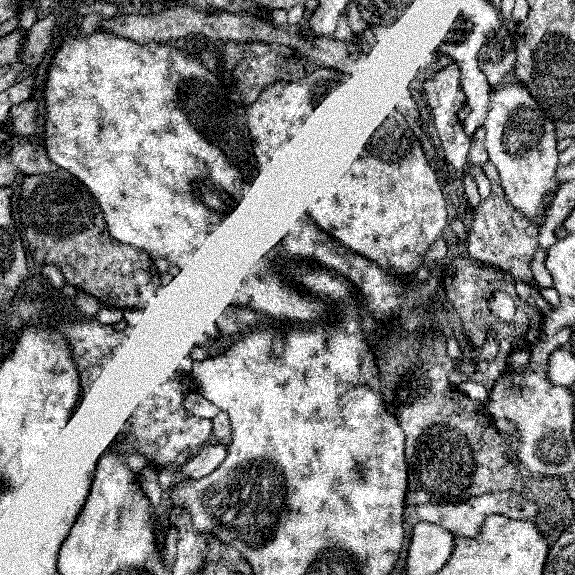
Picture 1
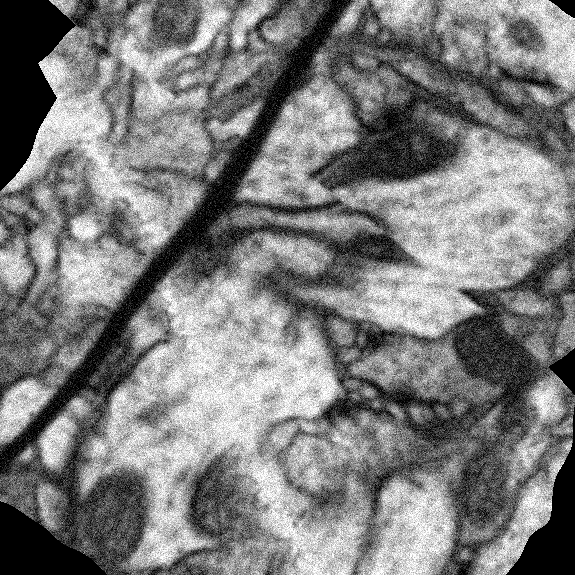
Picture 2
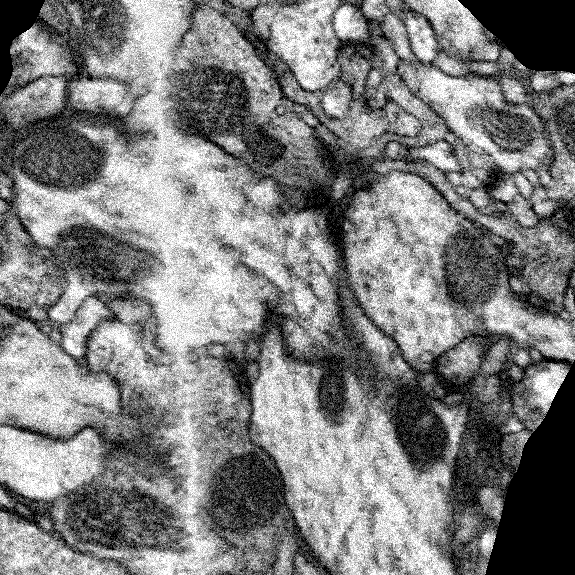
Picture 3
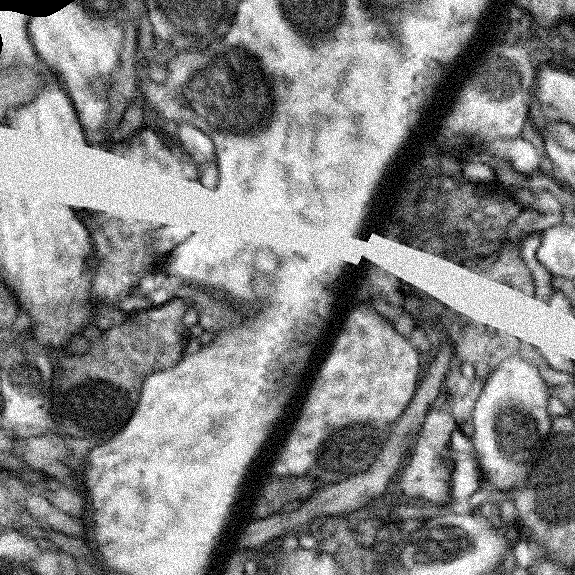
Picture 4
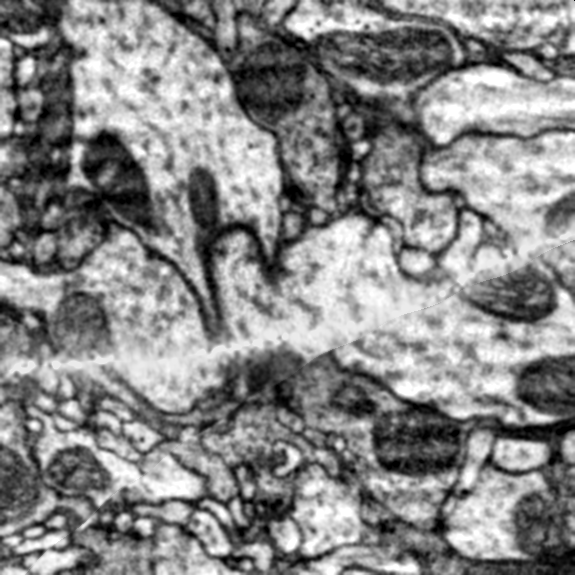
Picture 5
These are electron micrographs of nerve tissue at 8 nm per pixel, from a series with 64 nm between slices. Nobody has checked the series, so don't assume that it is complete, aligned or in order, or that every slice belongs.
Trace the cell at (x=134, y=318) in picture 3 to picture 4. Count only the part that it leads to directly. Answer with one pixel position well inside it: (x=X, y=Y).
(x=209, y=177)

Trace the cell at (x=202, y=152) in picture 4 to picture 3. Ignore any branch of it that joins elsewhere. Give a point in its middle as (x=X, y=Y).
(x=75, y=333)

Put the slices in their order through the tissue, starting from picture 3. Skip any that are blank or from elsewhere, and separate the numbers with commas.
3, 5, 2, 1, 4

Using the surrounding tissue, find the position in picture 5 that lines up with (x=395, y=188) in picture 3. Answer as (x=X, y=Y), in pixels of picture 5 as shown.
(x=185, y=396)

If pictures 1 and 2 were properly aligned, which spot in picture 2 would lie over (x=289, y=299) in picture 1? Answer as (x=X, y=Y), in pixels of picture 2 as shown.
(x=305, y=285)

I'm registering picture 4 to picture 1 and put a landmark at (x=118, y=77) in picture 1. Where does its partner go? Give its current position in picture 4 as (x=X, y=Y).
(x=165, y=542)

